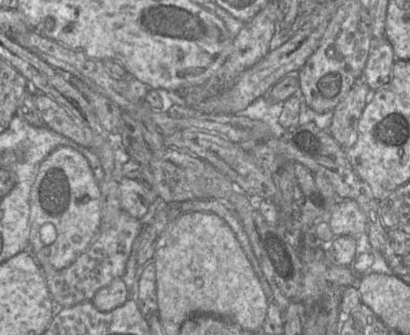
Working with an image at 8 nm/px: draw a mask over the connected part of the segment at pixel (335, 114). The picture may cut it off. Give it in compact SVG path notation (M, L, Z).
M359 79L332 111L328 132L344 149L355 143L359 119L372 93L364 80Z

